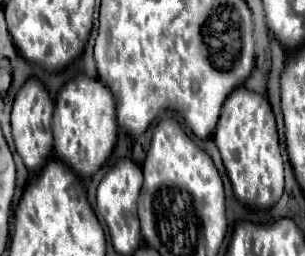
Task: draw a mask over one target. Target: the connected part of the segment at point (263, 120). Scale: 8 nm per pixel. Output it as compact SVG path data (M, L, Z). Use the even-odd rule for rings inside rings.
M237 87L223 105L213 141L221 153L235 197L249 207L273 207L283 195L283 159L279 151L277 125L269 101L255 91Z

